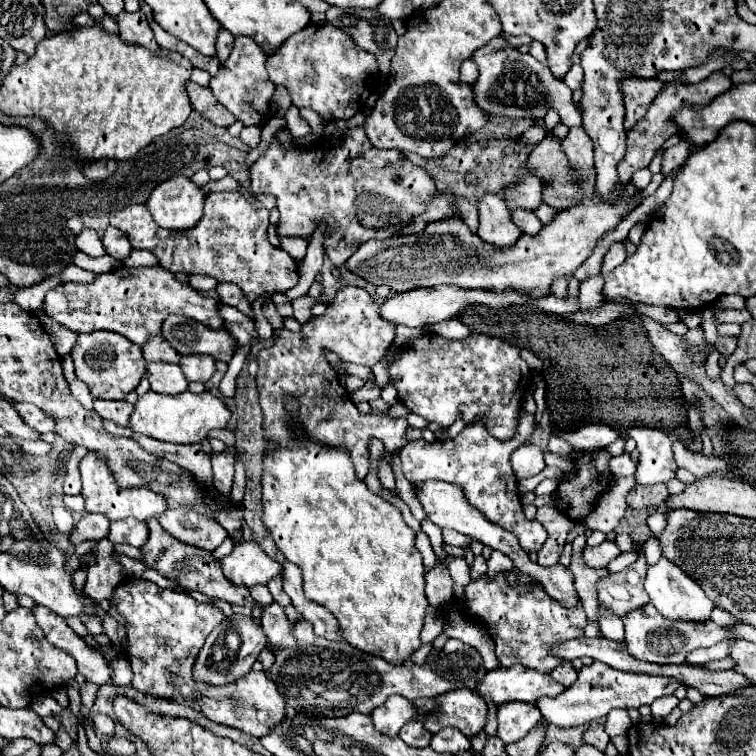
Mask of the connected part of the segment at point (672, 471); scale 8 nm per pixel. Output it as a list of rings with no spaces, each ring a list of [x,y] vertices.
[[[632,425],[626,429],[626,435],[638,443],[640,464],[634,473],[638,485],[668,483],[675,478],[678,466],[674,460],[672,442],[662,429]]]

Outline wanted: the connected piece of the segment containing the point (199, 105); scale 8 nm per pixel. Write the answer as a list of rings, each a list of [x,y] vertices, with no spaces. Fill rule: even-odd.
[[[194,81],[186,83],[186,91],[190,97],[192,107],[204,115],[208,121],[220,125],[220,127],[230,127],[236,119],[232,117],[232,113],[228,113],[228,109],[224,109],[224,105],[220,105],[216,101],[216,97],[212,97],[212,91],[208,87],[202,87]]]

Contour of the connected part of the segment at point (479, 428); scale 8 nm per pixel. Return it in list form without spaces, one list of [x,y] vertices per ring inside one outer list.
[[[520,411],[520,427],[510,441],[498,441],[492,437],[482,423],[467,424],[452,441],[434,441],[428,443],[424,439],[412,441],[400,449],[400,461],[402,469],[408,481],[412,483],[424,483],[428,479],[440,479],[448,483],[456,483],[464,489],[468,501],[480,509],[492,523],[516,533],[520,545],[526,551],[538,551],[546,539],[548,533],[538,521],[528,521],[522,513],[520,495],[516,489],[516,477],[512,479],[512,467],[510,467],[510,455],[520,445],[524,445],[534,429],[534,415],[528,411]]]

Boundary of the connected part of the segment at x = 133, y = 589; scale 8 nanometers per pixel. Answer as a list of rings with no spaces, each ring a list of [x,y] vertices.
[[[126,579],[116,587],[112,603],[126,619],[126,659],[130,659],[136,689],[188,705],[216,723],[236,727],[254,737],[268,735],[284,719],[286,703],[264,671],[248,673],[226,687],[212,687],[192,679],[194,659],[208,637],[208,621],[224,621],[224,613],[216,605],[194,601],[184,591],[162,589],[148,579]]]

